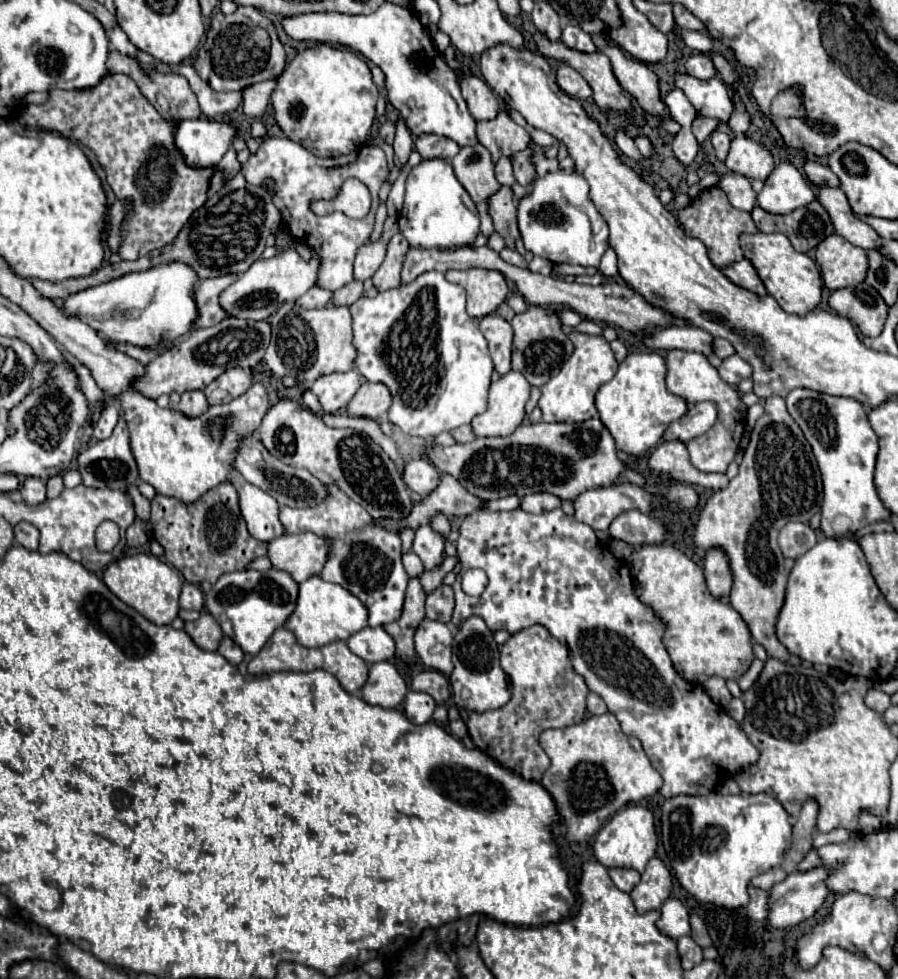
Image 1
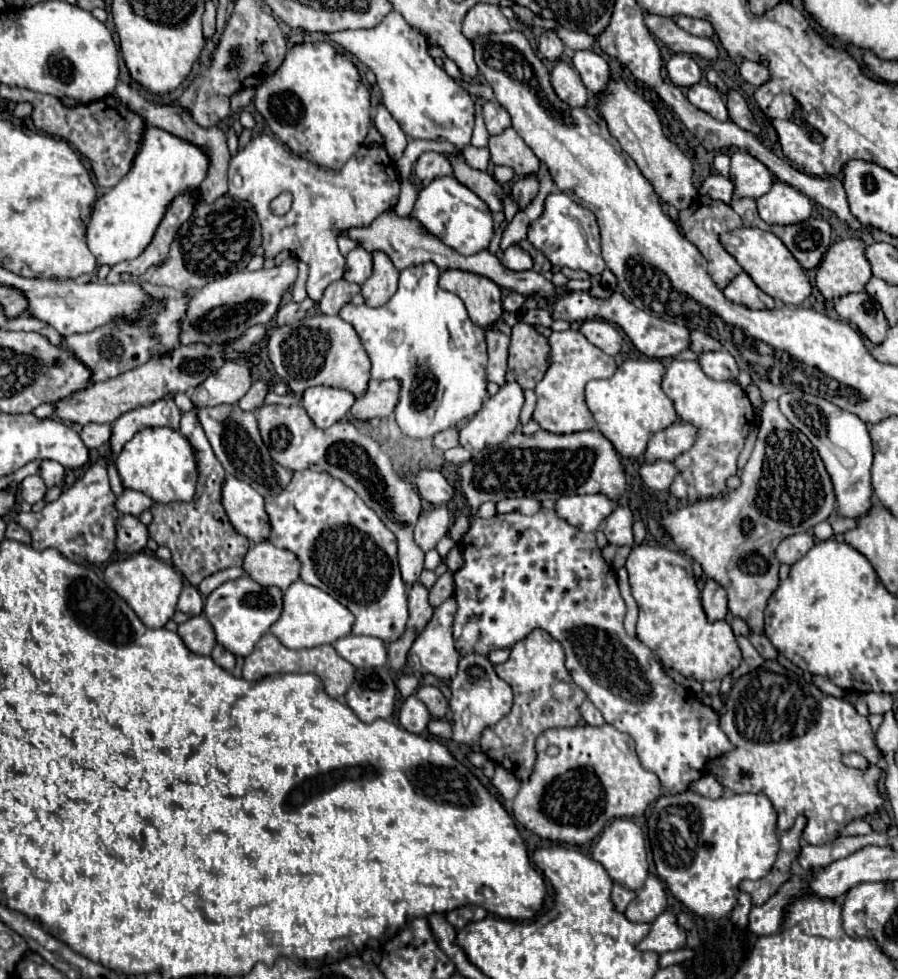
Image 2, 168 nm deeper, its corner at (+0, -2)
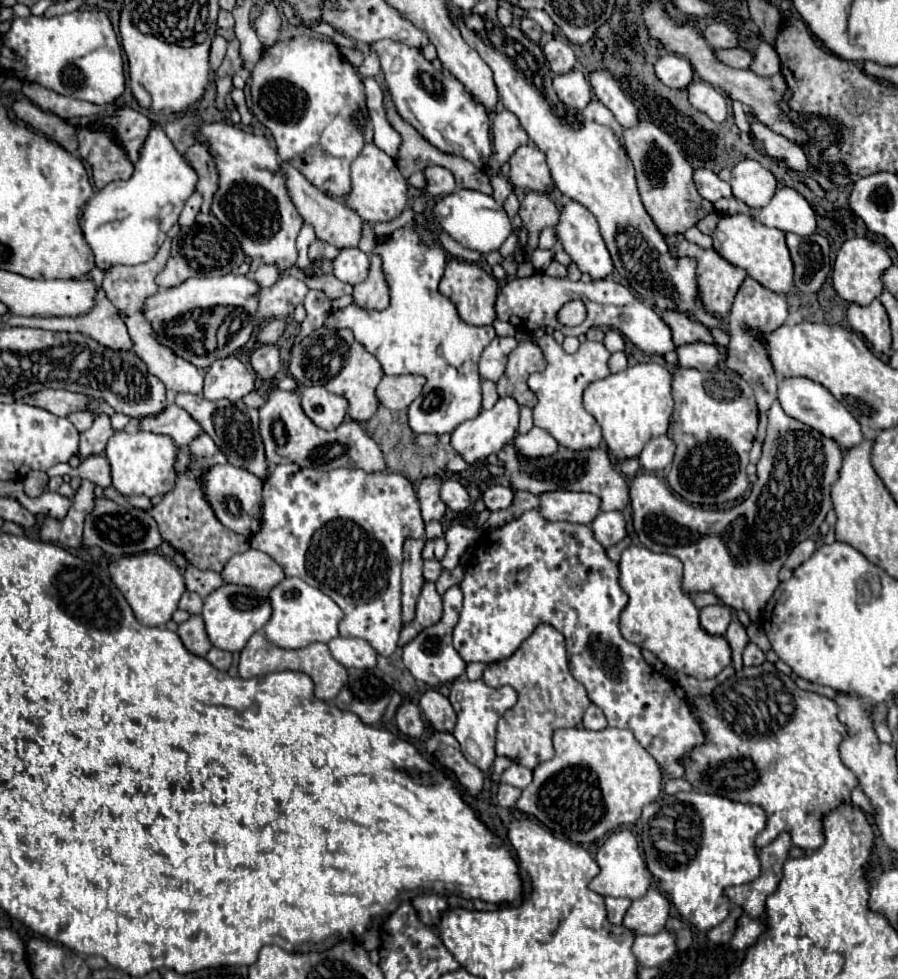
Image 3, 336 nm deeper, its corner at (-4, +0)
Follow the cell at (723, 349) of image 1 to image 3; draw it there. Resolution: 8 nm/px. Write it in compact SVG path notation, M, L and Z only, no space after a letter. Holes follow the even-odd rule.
M662 314L662 318L672 328L672 338L674 338L674 344L678 348L686 346L686 344L696 344L696 342L714 344L710 330L698 322L692 322L688 316L684 316L684 314Z

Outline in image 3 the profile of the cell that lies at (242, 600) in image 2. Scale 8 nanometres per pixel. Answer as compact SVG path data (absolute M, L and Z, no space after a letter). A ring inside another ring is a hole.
M224 584L218 590L214 590L204 600L204 612L202 612L212 646L228 652L240 652L248 644L250 636L266 626L270 616L272 616L272 604L268 592L260 592L238 584Z

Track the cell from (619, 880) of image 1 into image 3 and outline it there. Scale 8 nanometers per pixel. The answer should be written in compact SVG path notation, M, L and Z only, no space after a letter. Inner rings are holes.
M606 898L606 910L608 910L608 918L612 924L622 924L622 918L626 914L626 910L630 908L632 900L630 898Z

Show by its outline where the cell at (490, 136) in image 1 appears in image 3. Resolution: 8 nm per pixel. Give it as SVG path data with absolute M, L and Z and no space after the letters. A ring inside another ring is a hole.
M518 146L510 156L510 182L524 190L548 192L554 184L550 178L550 168L546 164L546 156L534 146Z

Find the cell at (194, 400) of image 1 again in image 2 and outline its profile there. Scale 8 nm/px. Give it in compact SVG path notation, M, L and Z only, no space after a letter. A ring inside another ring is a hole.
M194 410L186 412L182 416L180 432L182 432L182 436L186 436L190 440L190 444L194 448L194 454L196 454L196 460L198 460L196 494L194 494L194 500L190 500L190 502L172 502L172 504L166 504L168 510L164 510L164 504L152 504L150 510L154 514L154 520L148 526L148 530L150 530L150 538L154 538L158 542L158 546L170 548L170 552L172 552L172 564L176 564L176 568L184 574L184 578L188 578L190 584L198 586L206 576L210 576L214 572L220 572L220 570L230 568L230 566L240 566L244 554L250 548L250 542L232 528L232 524L230 524L230 520L228 520L228 516L226 516L226 512L222 508L222 484L224 484L226 472L224 472L222 464L216 460L216 456L214 456L208 440L206 440L206 434L202 432L202 426L198 424L198 418L196 418Z

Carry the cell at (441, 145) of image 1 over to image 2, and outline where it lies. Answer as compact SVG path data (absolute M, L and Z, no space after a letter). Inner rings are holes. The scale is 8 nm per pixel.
M424 152L418 158L418 162L414 166L414 172L416 172L420 182L430 182L430 180L440 178L440 176L450 176L452 174L452 166L446 160L446 156L442 156L442 154L438 154L438 152Z

